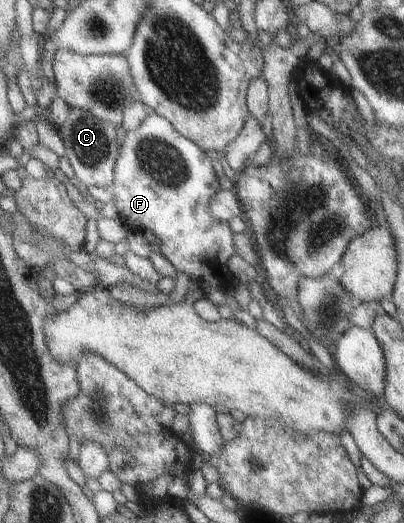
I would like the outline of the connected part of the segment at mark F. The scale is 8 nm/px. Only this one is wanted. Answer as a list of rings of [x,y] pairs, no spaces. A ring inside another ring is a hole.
[[[150,114],[139,123],[136,129],[126,132],[123,142],[118,146],[119,154],[115,159],[113,180],[109,186],[85,187],[90,200],[98,206],[112,202],[117,209],[118,218],[130,232],[151,231],[162,254],[176,271],[189,277],[190,283],[196,282],[200,289],[219,289],[224,294],[232,292],[234,277],[228,270],[228,259],[235,255],[232,238],[233,231],[227,221],[218,221],[209,208],[210,198],[221,190],[217,176],[212,170],[212,160],[197,145],[182,137],[163,117]]]

